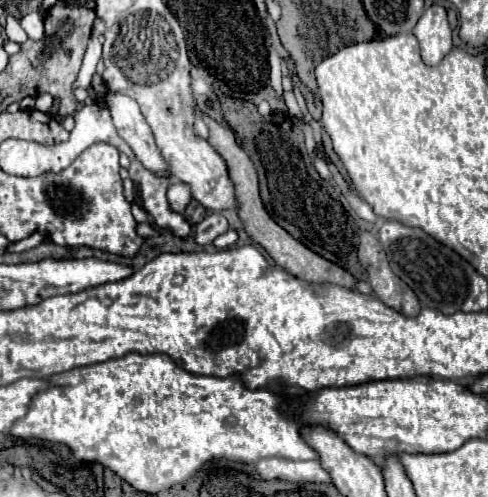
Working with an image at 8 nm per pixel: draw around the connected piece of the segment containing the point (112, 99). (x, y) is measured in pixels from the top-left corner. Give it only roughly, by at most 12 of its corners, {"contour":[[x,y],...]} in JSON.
{"contour":[[107,90],[119,136],[159,176],[171,178],[137,102]]}

